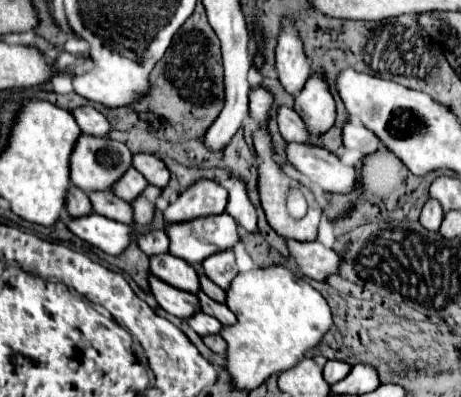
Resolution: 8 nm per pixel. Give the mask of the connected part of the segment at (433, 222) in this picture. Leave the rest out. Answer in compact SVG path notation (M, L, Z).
M428 199L426 205L422 207L422 213L420 213L420 223L422 223L422 227L428 229L430 233L438 233L442 219L444 219L444 213L442 213L442 207L438 205L438 201Z

